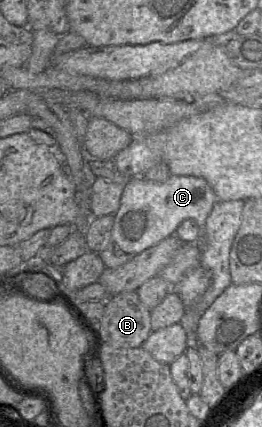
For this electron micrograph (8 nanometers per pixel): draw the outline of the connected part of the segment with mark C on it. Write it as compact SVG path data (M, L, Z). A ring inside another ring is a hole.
M171 175L168 180L162 183L146 180L142 177L130 178L125 184L119 209L114 215L114 224L109 242L106 248L99 252L105 267L116 268L125 264L145 249L174 235L178 226L188 218L193 218L199 223L202 236L206 219L218 201L217 195L212 187L201 177Z

